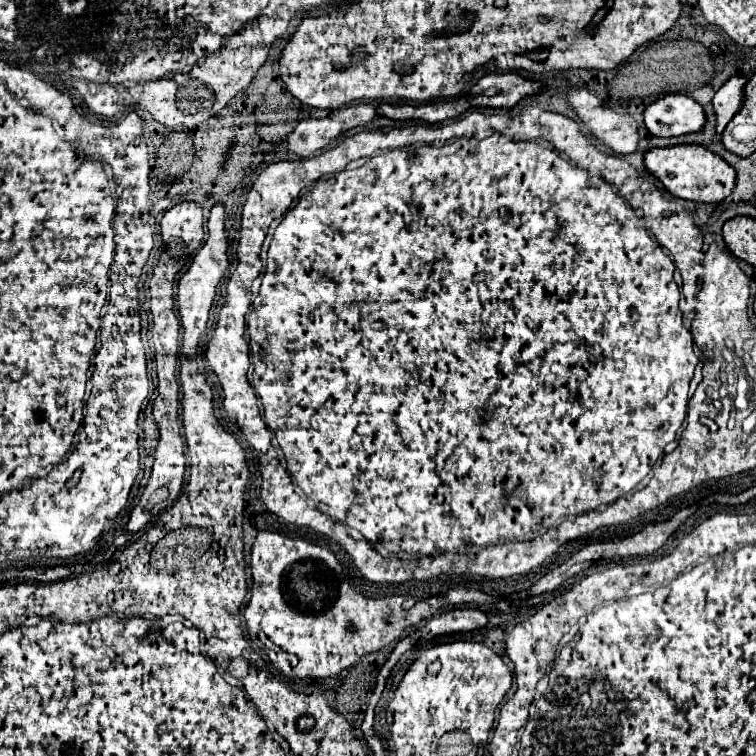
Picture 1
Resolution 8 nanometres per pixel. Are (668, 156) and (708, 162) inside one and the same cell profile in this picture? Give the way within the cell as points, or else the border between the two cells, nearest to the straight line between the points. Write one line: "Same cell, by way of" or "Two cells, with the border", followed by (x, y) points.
Same cell, by way of (688, 157)

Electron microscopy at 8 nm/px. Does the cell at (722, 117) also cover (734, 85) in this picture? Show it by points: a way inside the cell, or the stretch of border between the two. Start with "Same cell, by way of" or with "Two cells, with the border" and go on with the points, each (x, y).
Same cell, by way of (732, 101)

